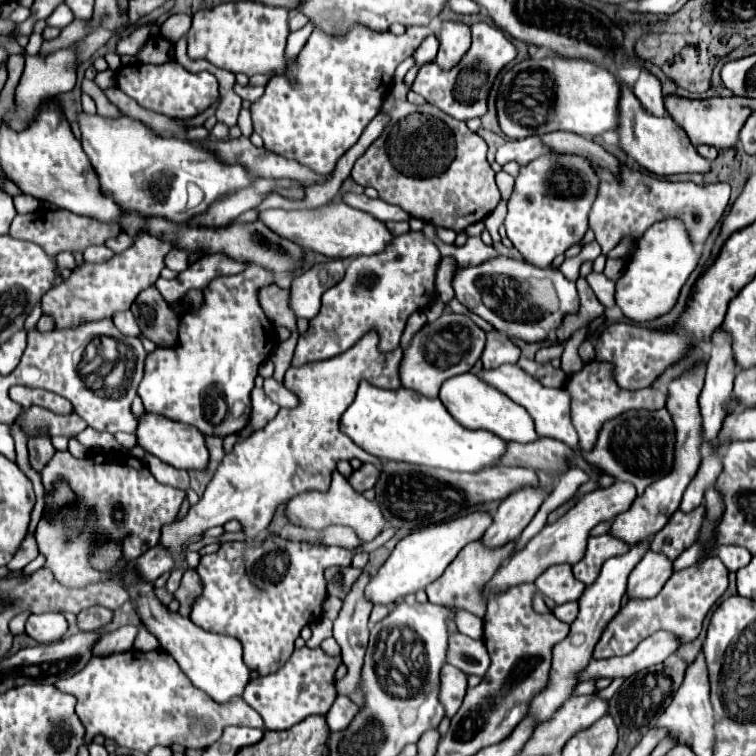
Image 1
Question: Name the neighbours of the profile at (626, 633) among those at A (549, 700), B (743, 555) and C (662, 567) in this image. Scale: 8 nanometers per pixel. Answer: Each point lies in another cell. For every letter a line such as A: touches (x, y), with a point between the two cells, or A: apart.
A: touches (605, 628)
B: touches (722, 562)
C: touches (653, 596)

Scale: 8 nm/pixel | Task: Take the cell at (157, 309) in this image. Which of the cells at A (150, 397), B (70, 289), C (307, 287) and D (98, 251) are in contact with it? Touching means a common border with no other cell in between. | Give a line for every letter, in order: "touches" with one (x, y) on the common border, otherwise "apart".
A: touches (177, 338)
B: touches (139, 294)
C: apart
D: apart

